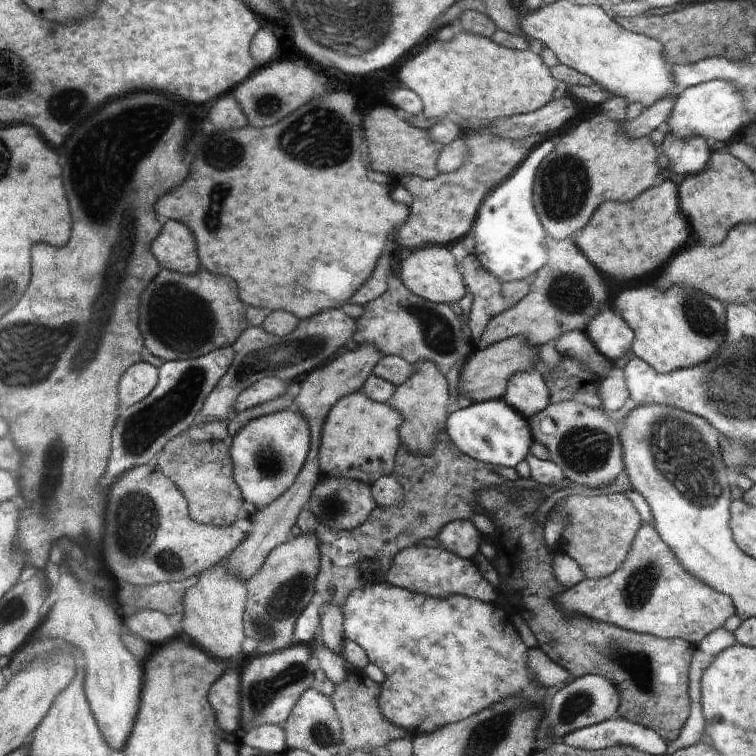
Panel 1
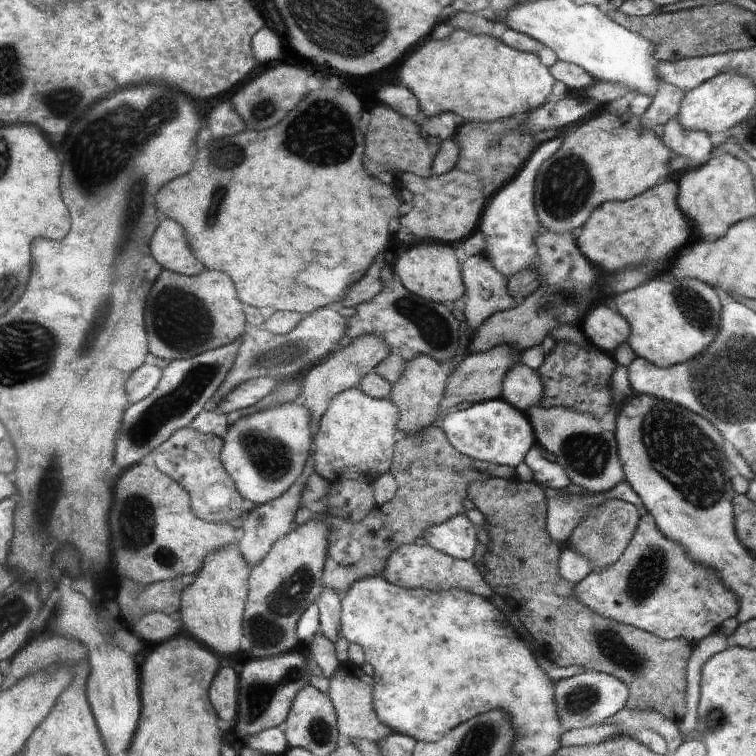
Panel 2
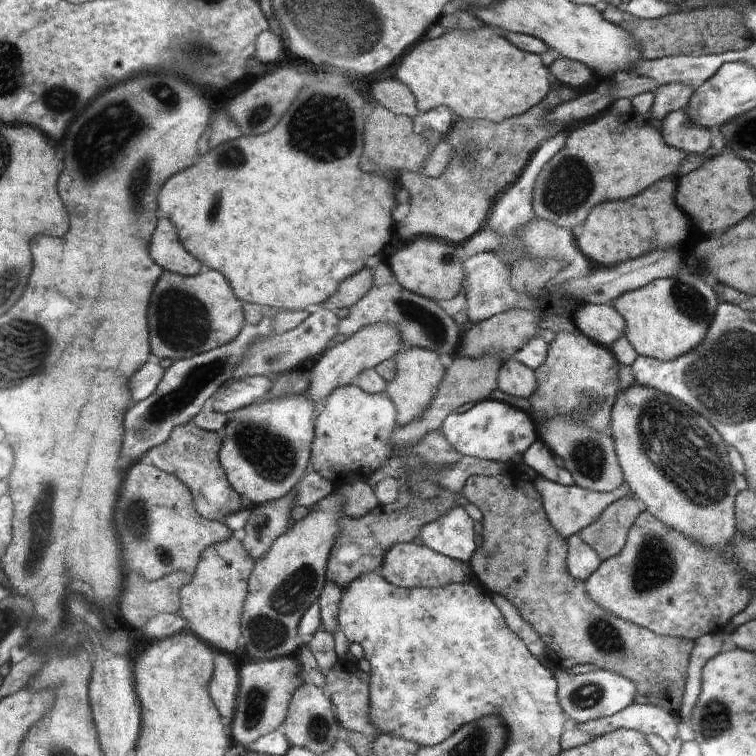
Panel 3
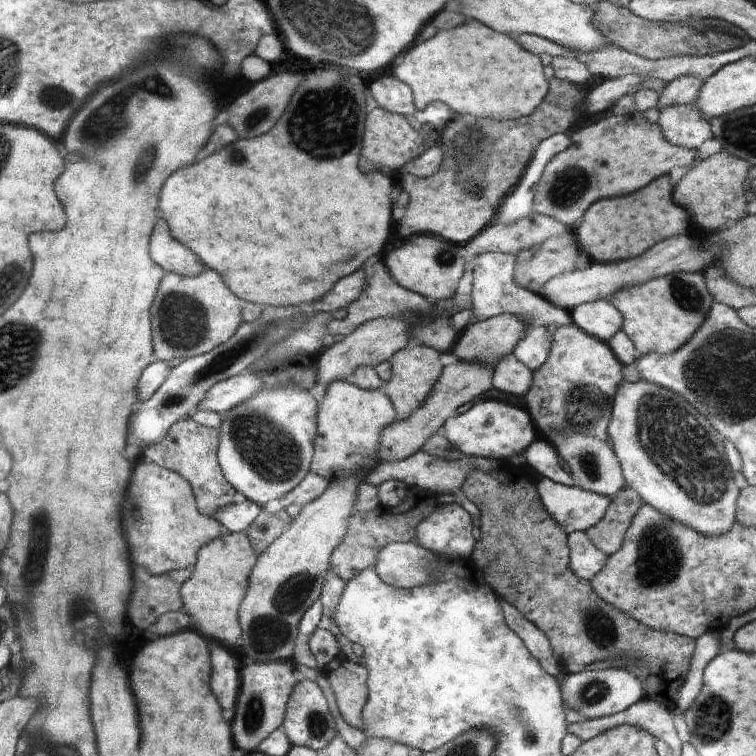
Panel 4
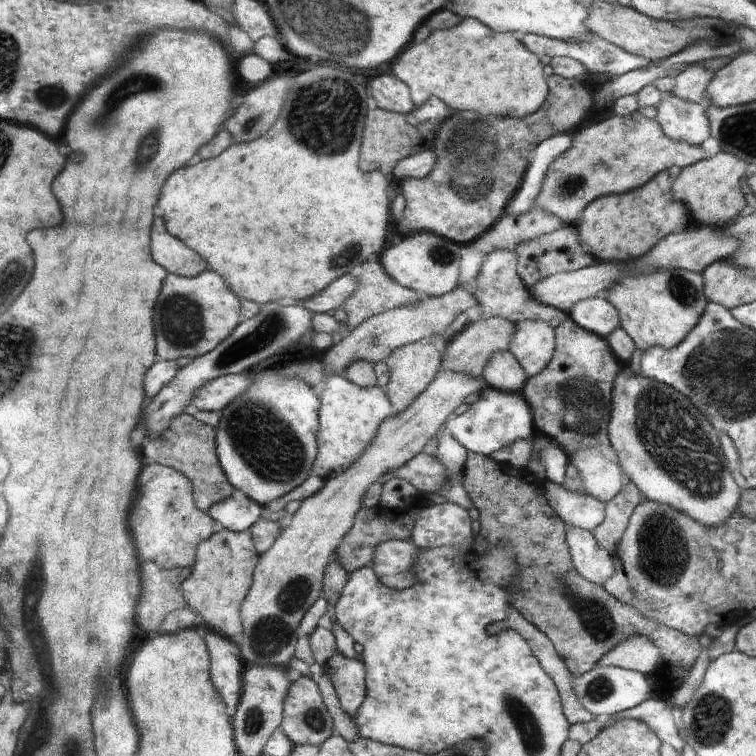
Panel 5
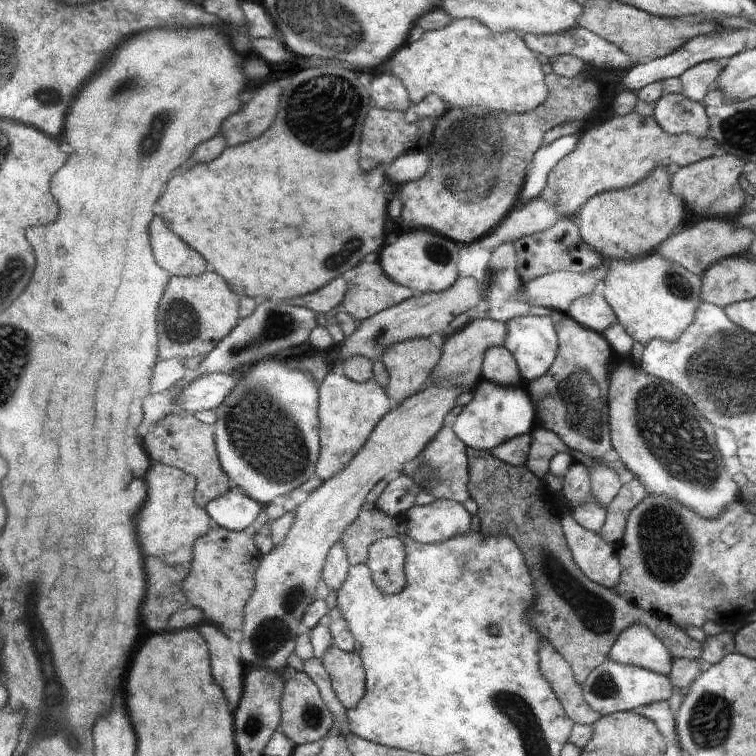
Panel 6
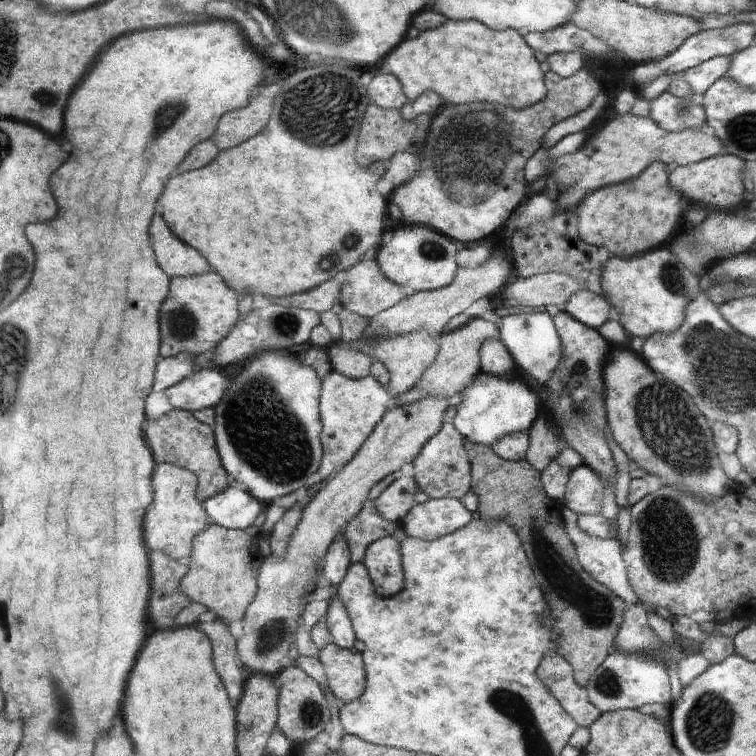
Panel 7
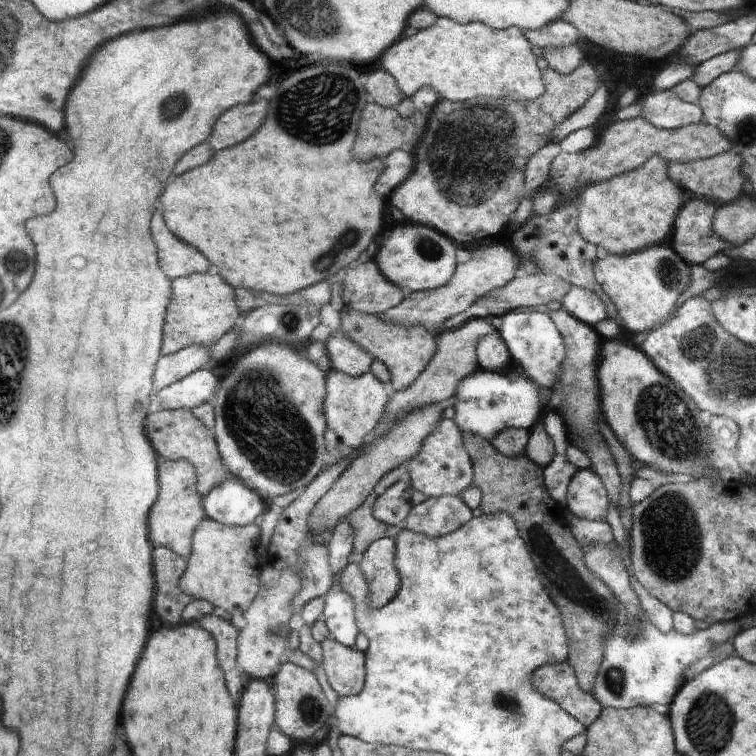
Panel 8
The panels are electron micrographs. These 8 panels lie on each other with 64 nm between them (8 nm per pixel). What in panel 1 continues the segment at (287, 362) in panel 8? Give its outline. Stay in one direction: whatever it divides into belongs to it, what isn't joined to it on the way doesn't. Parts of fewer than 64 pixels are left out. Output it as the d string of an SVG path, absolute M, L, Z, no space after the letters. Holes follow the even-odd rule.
M295 406L258 416L248 424L240 426L240 430L228 439L228 454L232 460L232 474L243 493L243 498L255 504L257 508L262 508L280 497L291 484L294 484L306 461L311 446L310 436L310 424Z

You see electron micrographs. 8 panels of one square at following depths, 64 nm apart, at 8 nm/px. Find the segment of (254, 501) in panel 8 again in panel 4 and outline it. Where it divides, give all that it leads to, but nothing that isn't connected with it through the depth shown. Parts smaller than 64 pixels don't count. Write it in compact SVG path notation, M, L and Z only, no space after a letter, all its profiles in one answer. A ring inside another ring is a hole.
M246 499L244 502L234 502L230 506L220 508L214 518L222 524L225 531L232 533L246 533L252 522L258 517L260 508L256 506L251 499Z

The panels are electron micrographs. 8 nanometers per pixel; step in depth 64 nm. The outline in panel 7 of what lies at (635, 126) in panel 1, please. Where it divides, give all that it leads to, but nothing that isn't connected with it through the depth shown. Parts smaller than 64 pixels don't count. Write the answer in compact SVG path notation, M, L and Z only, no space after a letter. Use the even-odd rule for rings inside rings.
M718 56L704 61L695 67L690 67L682 73L682 77L690 86L694 100L699 97L716 82L716 80L727 76L732 64L733 56Z

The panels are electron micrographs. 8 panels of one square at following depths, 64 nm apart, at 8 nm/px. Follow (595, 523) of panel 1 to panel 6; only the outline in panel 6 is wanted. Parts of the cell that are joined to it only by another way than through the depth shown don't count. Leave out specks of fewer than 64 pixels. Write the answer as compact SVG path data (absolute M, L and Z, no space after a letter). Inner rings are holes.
M638 478L630 480L623 484L616 498L608 506L607 521L604 522L604 528L600 529L600 536L608 544L619 545L625 529L627 528L628 514L638 506L648 496L644 486L638 482Z

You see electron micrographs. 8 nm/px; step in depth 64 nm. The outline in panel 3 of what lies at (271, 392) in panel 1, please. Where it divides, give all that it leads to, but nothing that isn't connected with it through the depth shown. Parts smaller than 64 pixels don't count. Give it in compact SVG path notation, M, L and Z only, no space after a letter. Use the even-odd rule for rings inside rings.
M260 376L232 379L213 395L213 410L227 415L254 405L266 398L273 385L270 379Z

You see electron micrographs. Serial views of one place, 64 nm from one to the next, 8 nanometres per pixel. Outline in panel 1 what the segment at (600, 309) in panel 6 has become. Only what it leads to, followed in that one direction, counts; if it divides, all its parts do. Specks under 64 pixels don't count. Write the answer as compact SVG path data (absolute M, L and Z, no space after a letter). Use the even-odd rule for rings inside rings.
M614 309L600 310L584 332L597 350L611 363L622 358L631 349L635 340L635 331Z

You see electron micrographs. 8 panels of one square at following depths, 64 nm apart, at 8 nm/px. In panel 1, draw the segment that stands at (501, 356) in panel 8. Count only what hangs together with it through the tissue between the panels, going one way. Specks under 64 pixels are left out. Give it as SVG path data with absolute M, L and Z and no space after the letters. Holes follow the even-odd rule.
M539 369L514 374L508 380L503 399L527 420L551 403L548 387Z

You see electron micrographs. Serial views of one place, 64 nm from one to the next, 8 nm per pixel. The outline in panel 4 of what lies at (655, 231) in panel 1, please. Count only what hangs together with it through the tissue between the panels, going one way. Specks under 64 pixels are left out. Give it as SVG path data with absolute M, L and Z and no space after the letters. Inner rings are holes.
M668 176L658 178L656 182L652 182L652 186L646 186L636 194L596 202L596 206L588 210L588 218L584 216L582 220L584 222L578 222L575 227L578 246L596 263L620 262L640 256L656 242L672 236L682 236L688 230L688 214L674 204L672 184Z

